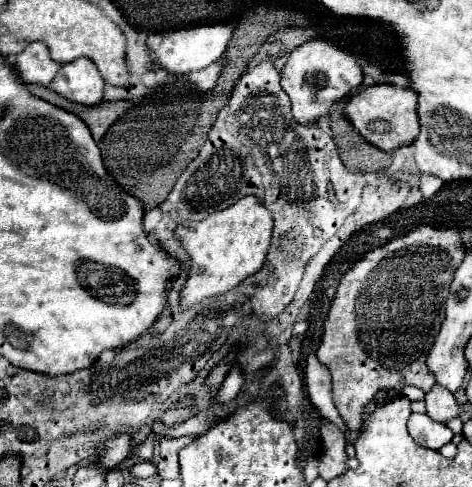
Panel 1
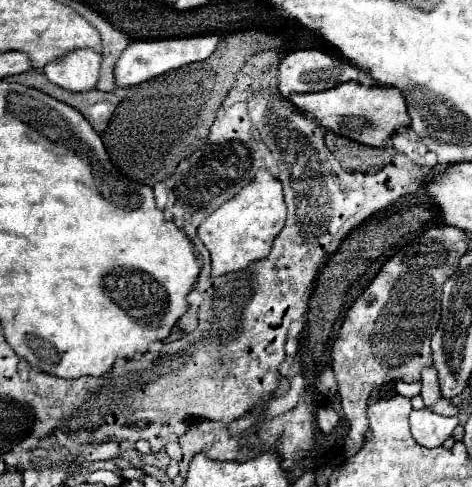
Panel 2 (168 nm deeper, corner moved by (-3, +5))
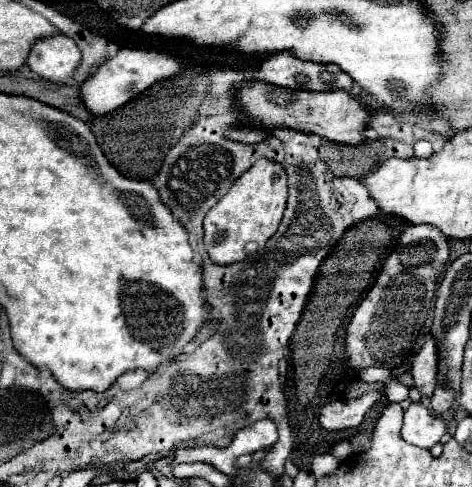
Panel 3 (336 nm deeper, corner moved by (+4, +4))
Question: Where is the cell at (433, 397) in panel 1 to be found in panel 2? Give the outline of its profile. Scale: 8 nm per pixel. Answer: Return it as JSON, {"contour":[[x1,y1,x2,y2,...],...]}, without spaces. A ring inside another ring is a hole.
{"contour":[[432,365,432,367,424,367,420,381,422,381,422,393,420,393,420,395,422,395,424,403,426,403,426,407,430,407,430,405,434,405,438,399,442,399,434,365]]}

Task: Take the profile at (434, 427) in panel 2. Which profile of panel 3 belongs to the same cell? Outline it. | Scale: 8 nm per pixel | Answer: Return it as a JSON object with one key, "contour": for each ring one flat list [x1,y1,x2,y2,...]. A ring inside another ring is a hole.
{"contour":[[411,404,405,410,401,436,405,442,429,450,441,440,443,434,447,434,447,428,449,424,443,418,435,416,431,410,427,410,423,404]]}

